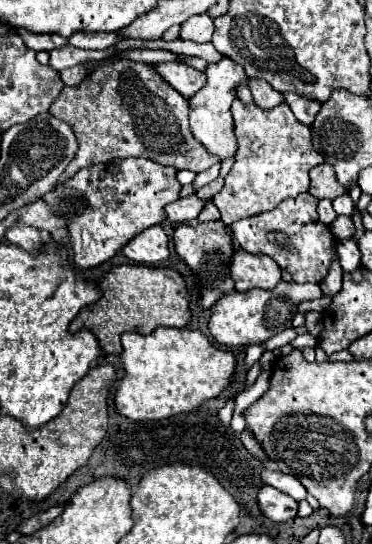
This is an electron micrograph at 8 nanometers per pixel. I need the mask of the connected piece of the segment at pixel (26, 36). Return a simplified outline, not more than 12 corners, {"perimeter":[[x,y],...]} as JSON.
{"perimeter":[[18,31],[26,47],[52,51],[68,43],[62,35],[34,35]]}

